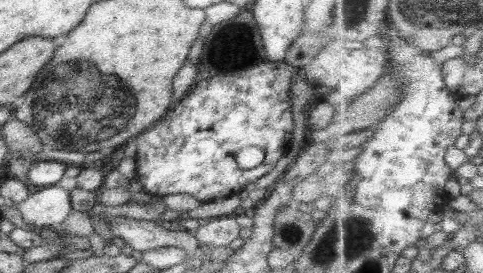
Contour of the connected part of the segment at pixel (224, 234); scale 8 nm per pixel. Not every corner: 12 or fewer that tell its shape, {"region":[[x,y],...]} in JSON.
{"region":[[219,216],[193,232],[199,242],[229,247],[240,238],[235,216]]}

